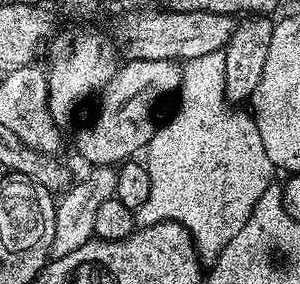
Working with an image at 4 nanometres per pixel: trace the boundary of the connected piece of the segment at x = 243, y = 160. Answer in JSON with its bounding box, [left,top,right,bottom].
[134,52,277,262]

